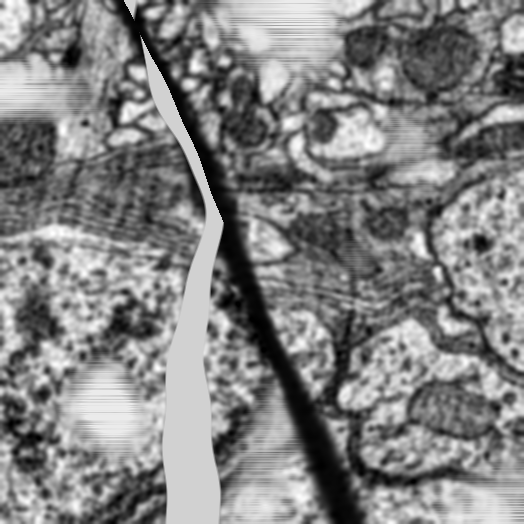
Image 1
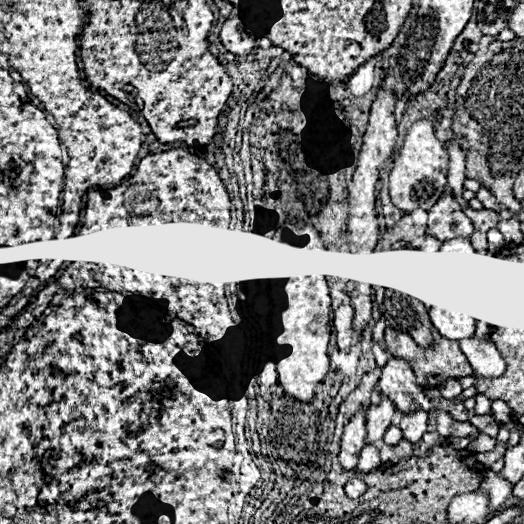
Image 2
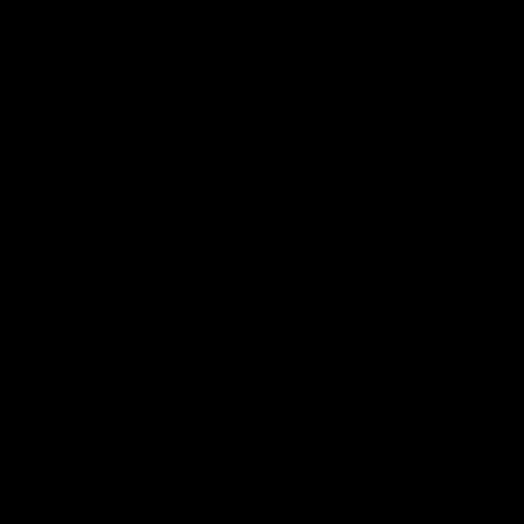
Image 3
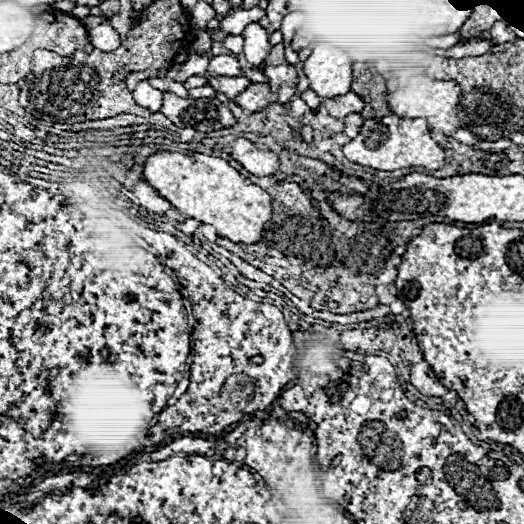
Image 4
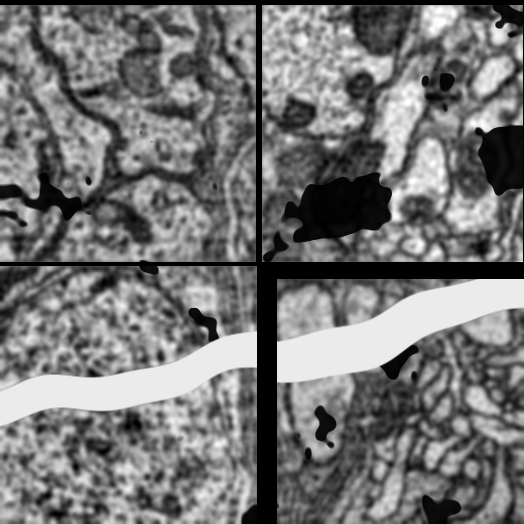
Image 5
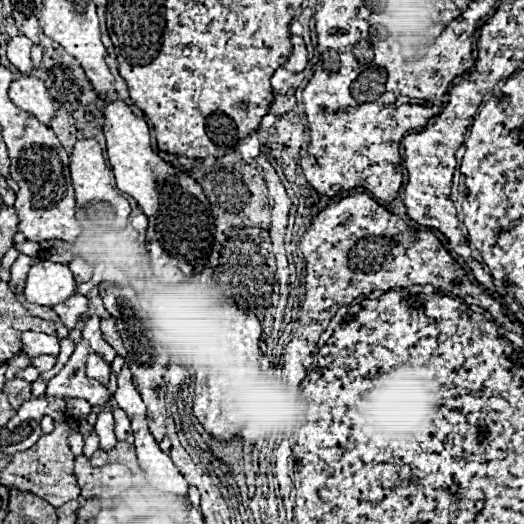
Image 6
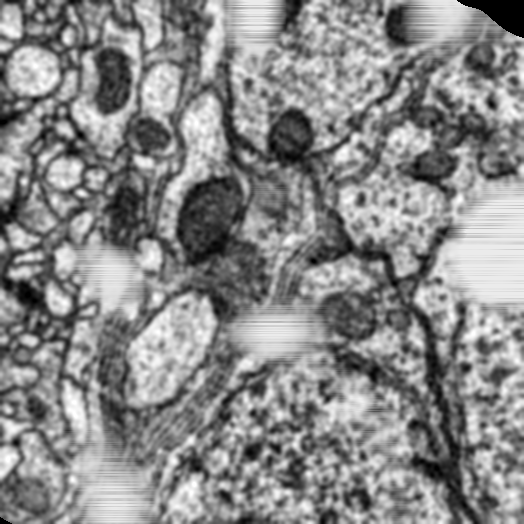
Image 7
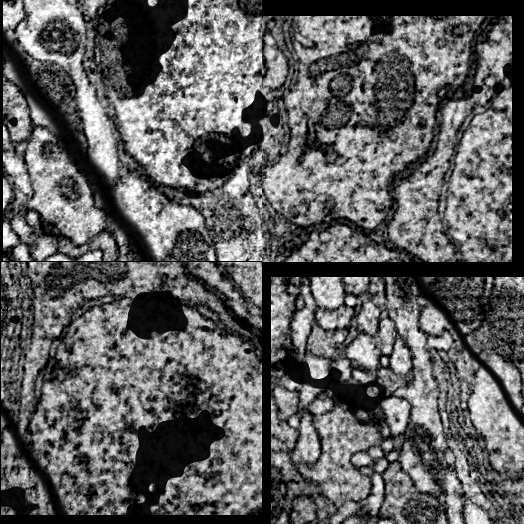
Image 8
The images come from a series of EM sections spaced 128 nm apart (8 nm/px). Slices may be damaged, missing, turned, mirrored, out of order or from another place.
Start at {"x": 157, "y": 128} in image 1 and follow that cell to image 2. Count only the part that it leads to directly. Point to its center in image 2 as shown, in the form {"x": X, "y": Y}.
{"x": 377, "y": 419}

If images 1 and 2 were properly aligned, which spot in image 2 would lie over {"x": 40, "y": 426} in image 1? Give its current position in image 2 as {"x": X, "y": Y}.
{"x": 57, "y": 469}

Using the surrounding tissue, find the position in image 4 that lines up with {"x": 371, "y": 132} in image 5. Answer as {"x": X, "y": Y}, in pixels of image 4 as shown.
{"x": 422, "y": 211}

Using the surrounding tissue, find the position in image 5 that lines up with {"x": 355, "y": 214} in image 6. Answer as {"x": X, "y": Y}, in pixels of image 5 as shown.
{"x": 155, "y": 196}

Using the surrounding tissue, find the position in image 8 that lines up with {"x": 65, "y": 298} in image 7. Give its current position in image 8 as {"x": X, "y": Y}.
{"x": 391, "y": 400}

